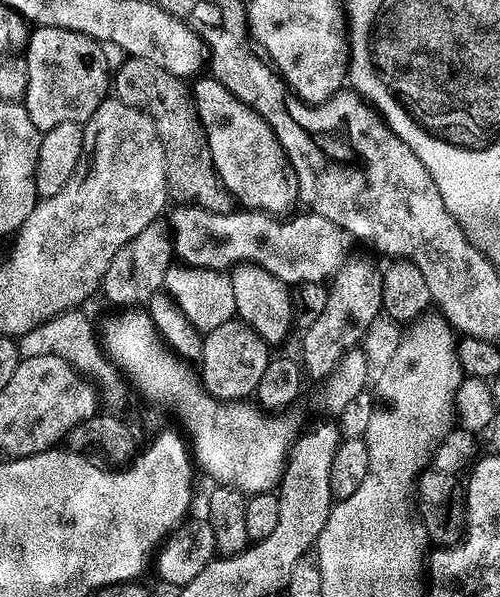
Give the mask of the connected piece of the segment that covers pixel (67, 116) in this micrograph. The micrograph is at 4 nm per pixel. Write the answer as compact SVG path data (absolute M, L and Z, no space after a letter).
M37 25L33 29L22 55L24 80L18 113L34 132L50 128L75 128L82 116L90 112L90 106L105 93L104 62L95 45L97 43L89 35L70 32L64 28Z

